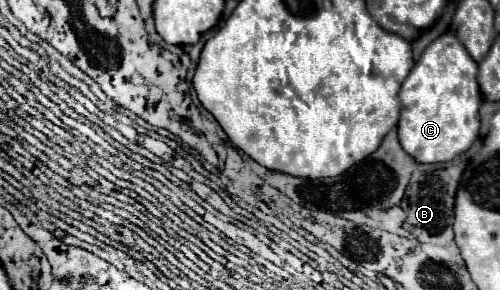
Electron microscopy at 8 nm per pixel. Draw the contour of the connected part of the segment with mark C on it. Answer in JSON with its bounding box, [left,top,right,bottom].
[397,32,481,164]

